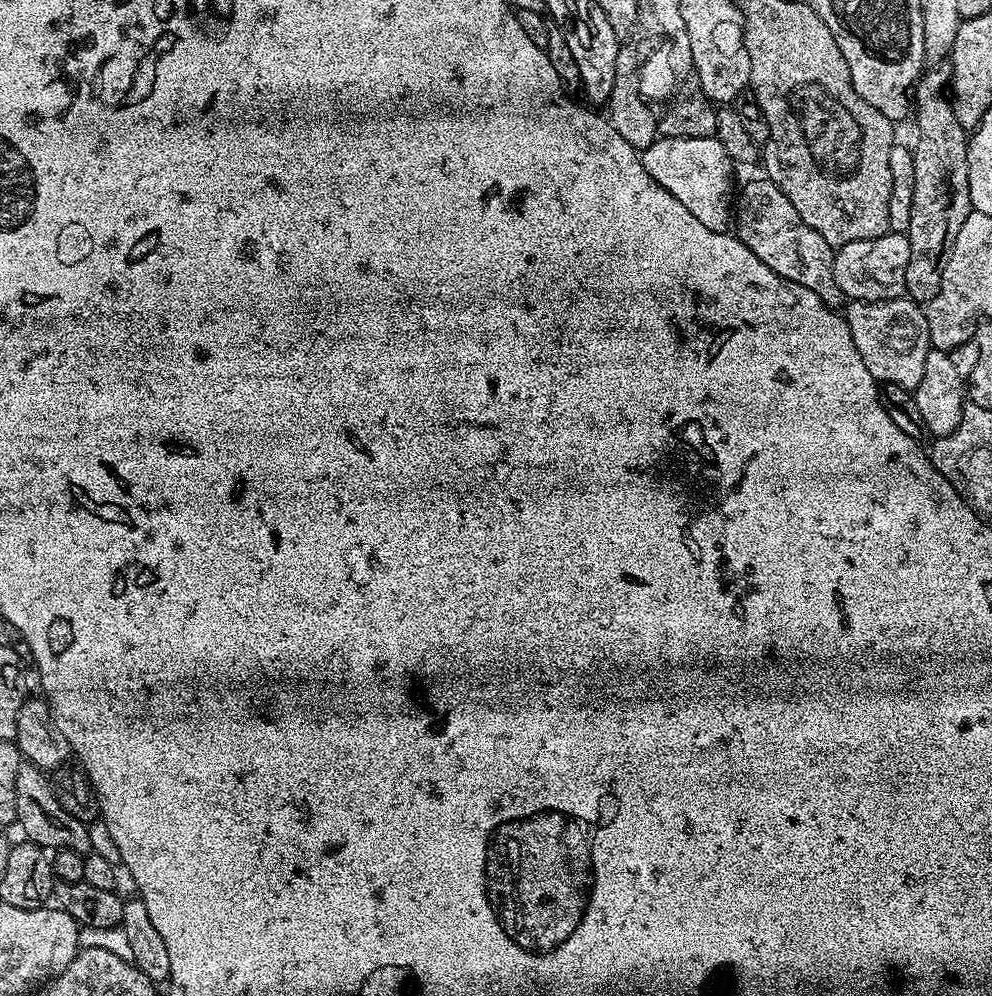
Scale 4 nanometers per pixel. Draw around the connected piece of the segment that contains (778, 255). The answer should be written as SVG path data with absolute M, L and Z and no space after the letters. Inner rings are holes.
M759 178L752 180L734 200L734 235L743 242L774 274L786 278L790 282L798 282L806 286L806 290L814 290L818 298L827 308L836 310L845 303L846 297L836 285L834 278L834 249L806 222L802 222L802 214L794 210L794 205L773 180Z

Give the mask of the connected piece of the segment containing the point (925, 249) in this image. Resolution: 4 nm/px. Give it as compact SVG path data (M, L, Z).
M945 58L937 60L921 75L914 85L914 116L916 112L916 144L911 145L914 158L914 196L910 210L910 226L907 238L910 242L910 262L906 262L905 293L917 302L927 302L938 294L942 286L942 270L948 255L952 253L954 242L958 238L958 230L962 230L962 222L973 212L970 198L970 182L968 181L968 142L969 133L954 118L950 85L952 83L952 62Z

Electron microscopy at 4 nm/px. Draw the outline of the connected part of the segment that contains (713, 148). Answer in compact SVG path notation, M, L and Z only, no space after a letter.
M665 136L656 139L649 148L643 149L642 159L644 168L658 181L670 194L682 202L686 210L690 210L698 222L707 229L715 232L725 232L732 222L732 204L730 190L732 188L733 161L729 160L726 150L715 136L706 138L686 138L685 136Z

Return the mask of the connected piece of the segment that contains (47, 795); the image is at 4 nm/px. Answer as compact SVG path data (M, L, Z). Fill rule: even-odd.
M27 762L18 770L16 819L18 828L28 835L25 837L45 850L69 848L81 854L92 851L88 833L89 825L85 821L74 818L74 814L70 814L70 810L66 810L66 806L62 806L62 802L58 802L49 773L43 768Z

